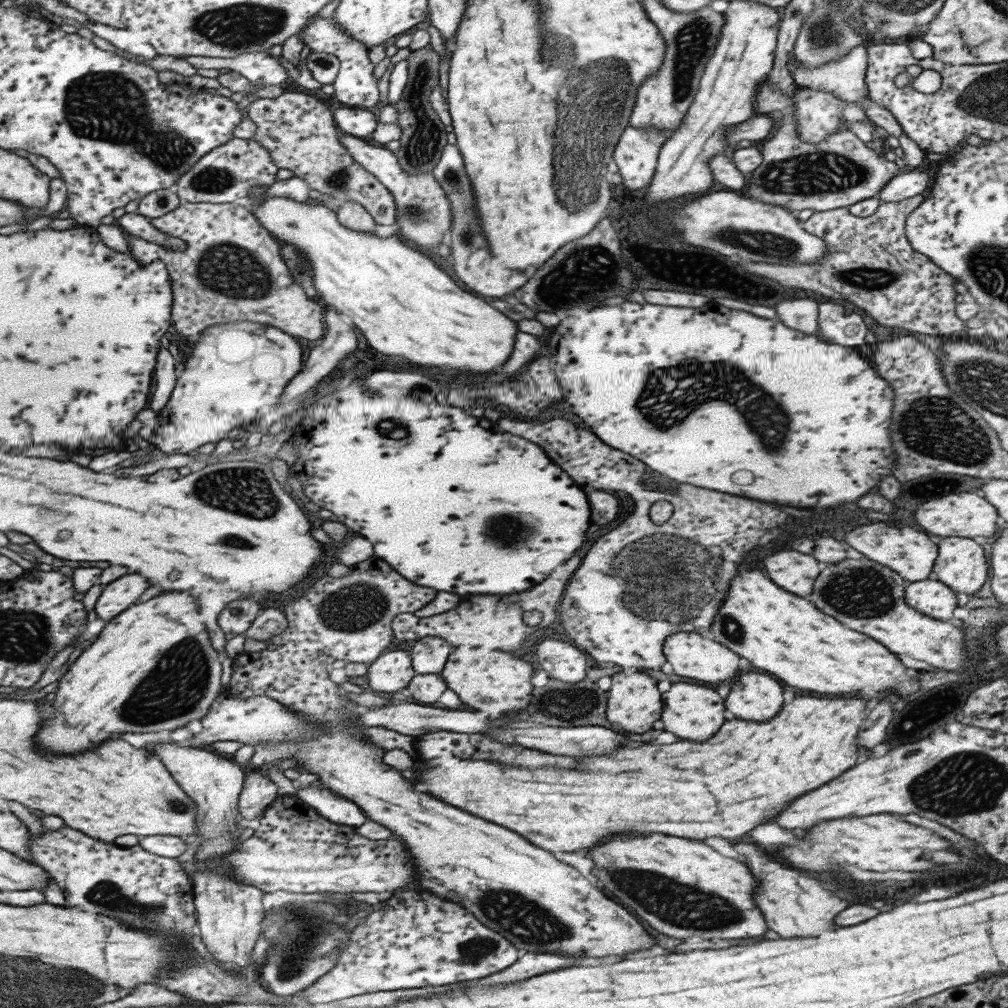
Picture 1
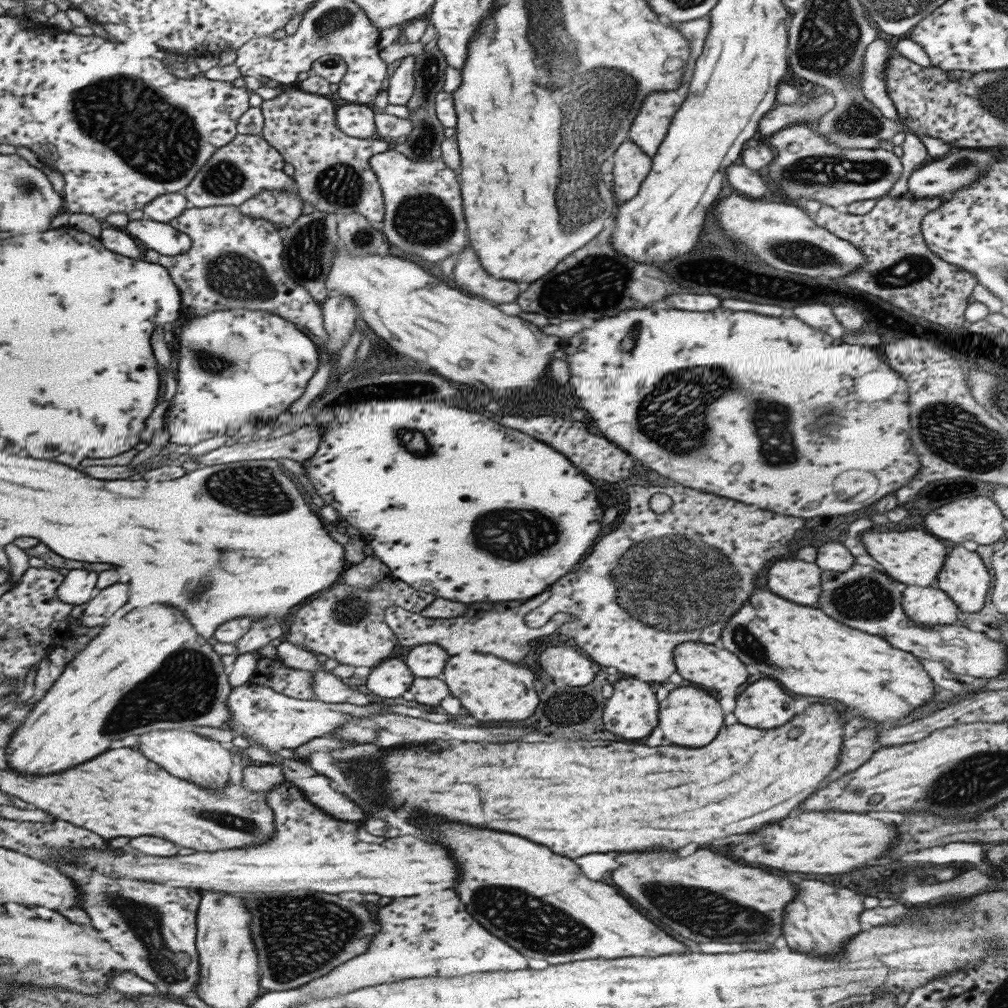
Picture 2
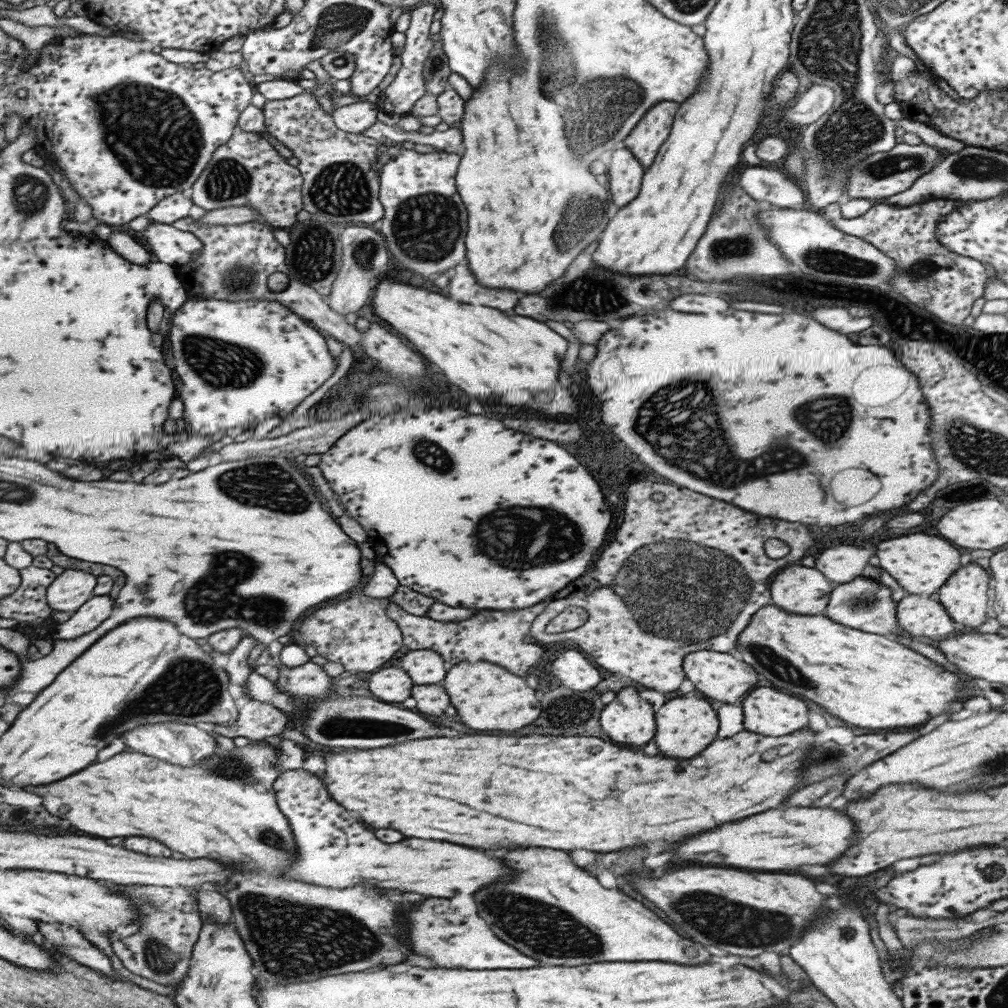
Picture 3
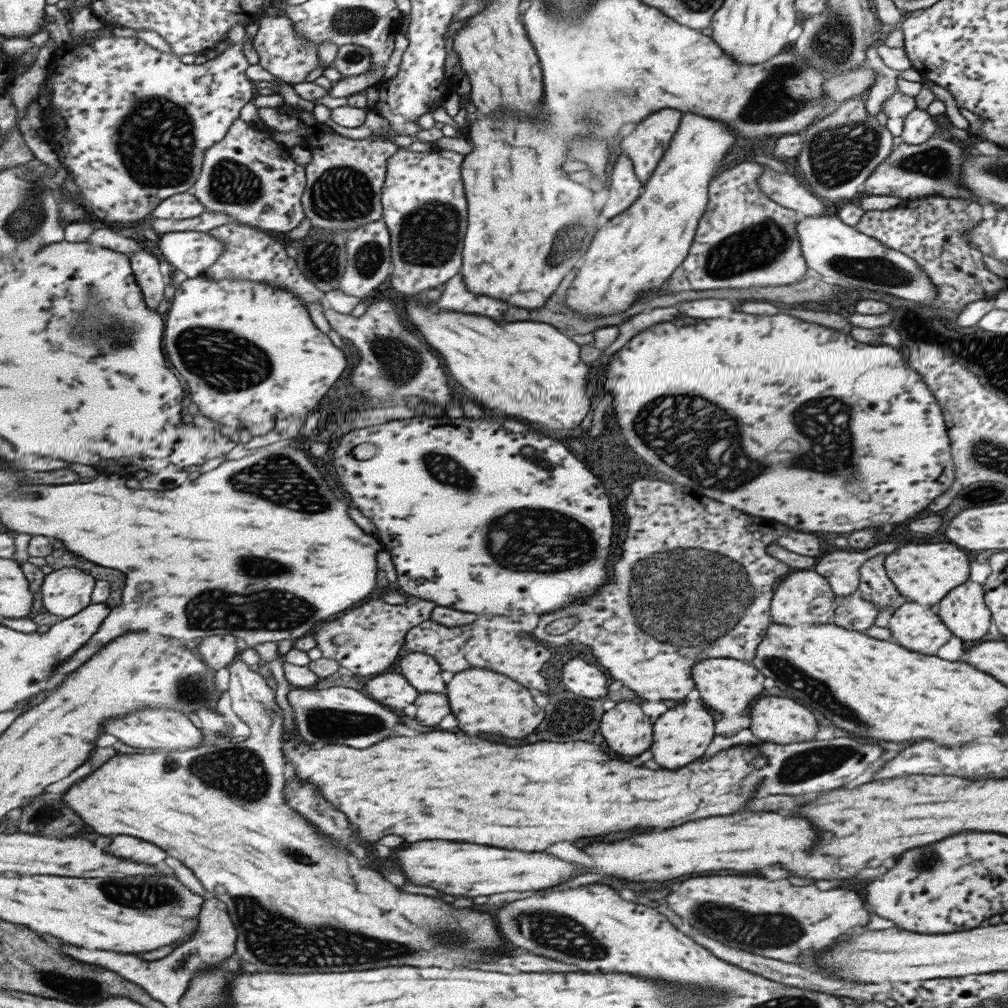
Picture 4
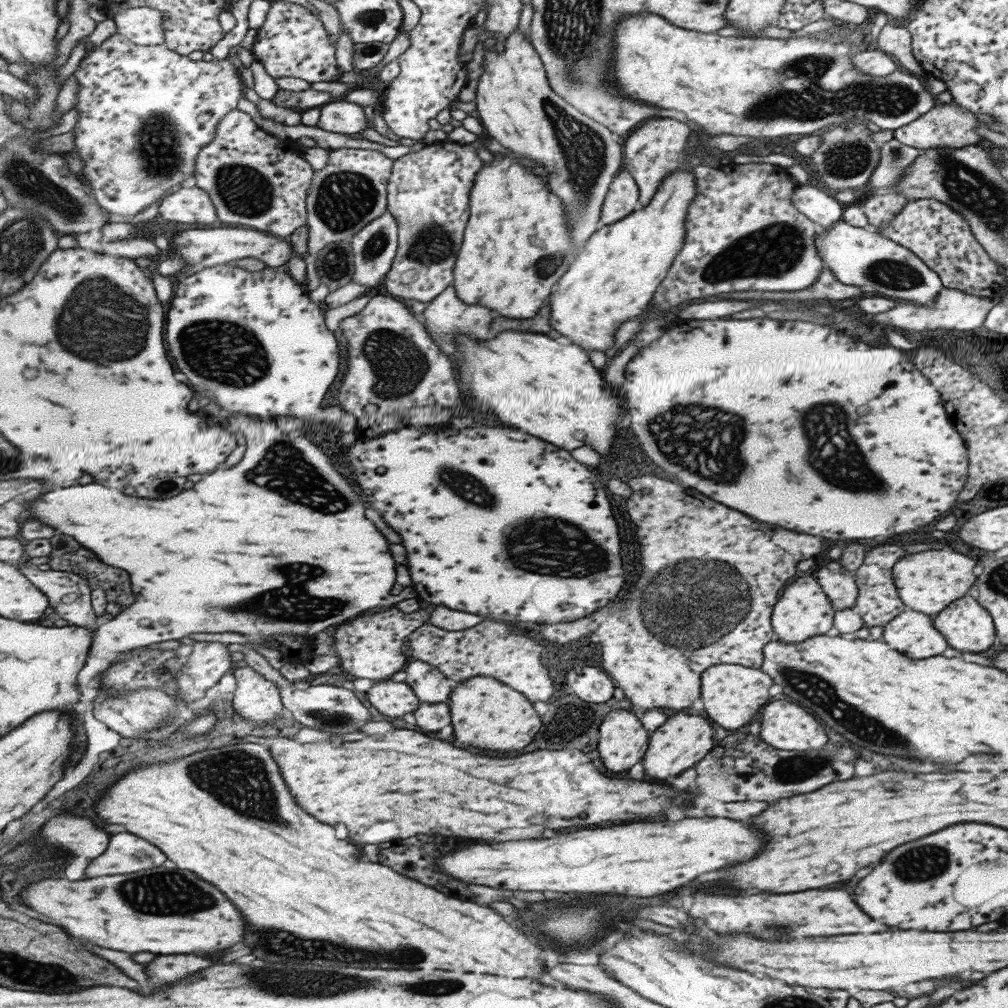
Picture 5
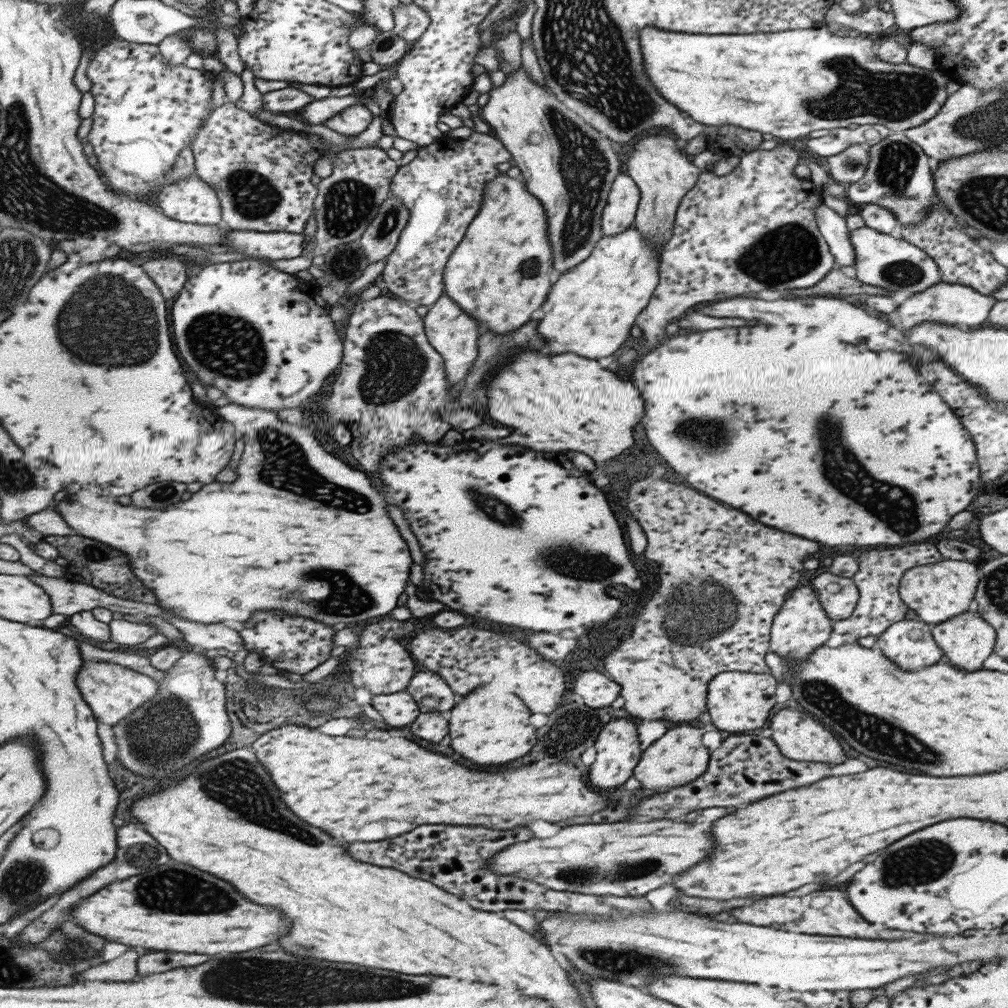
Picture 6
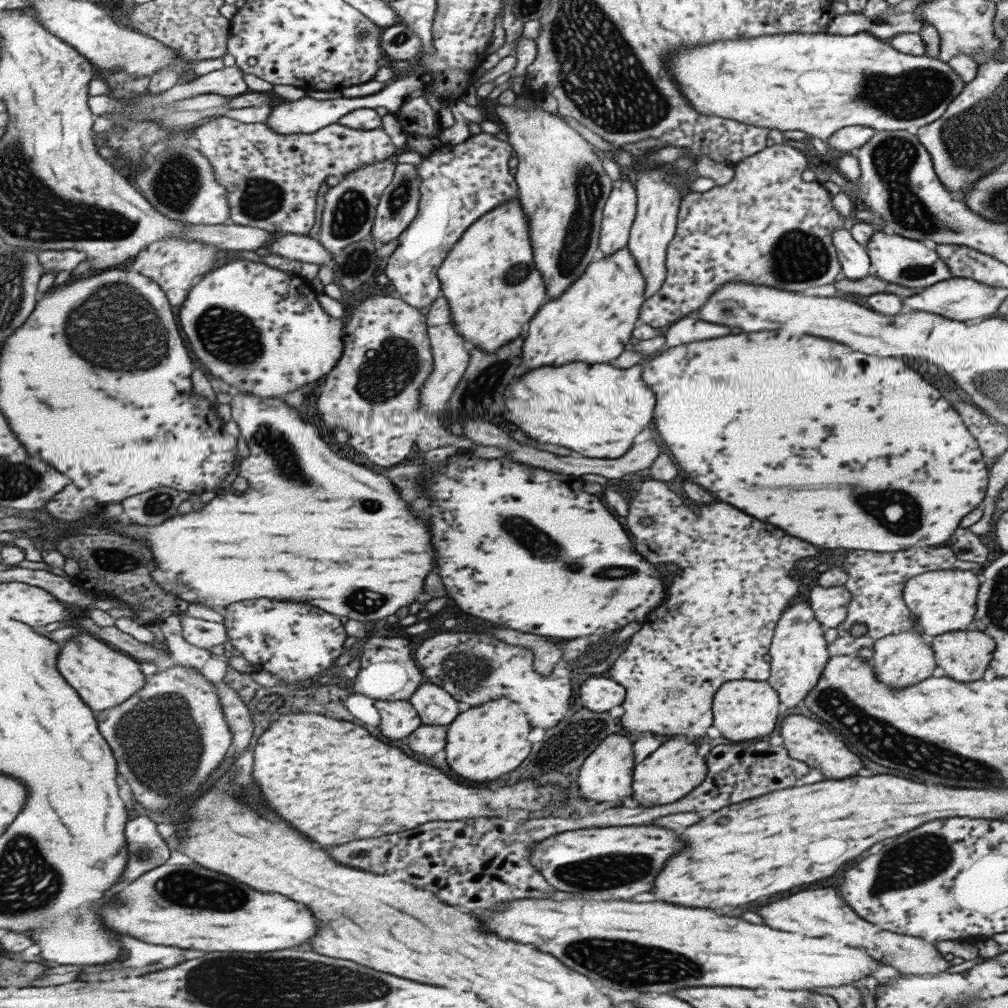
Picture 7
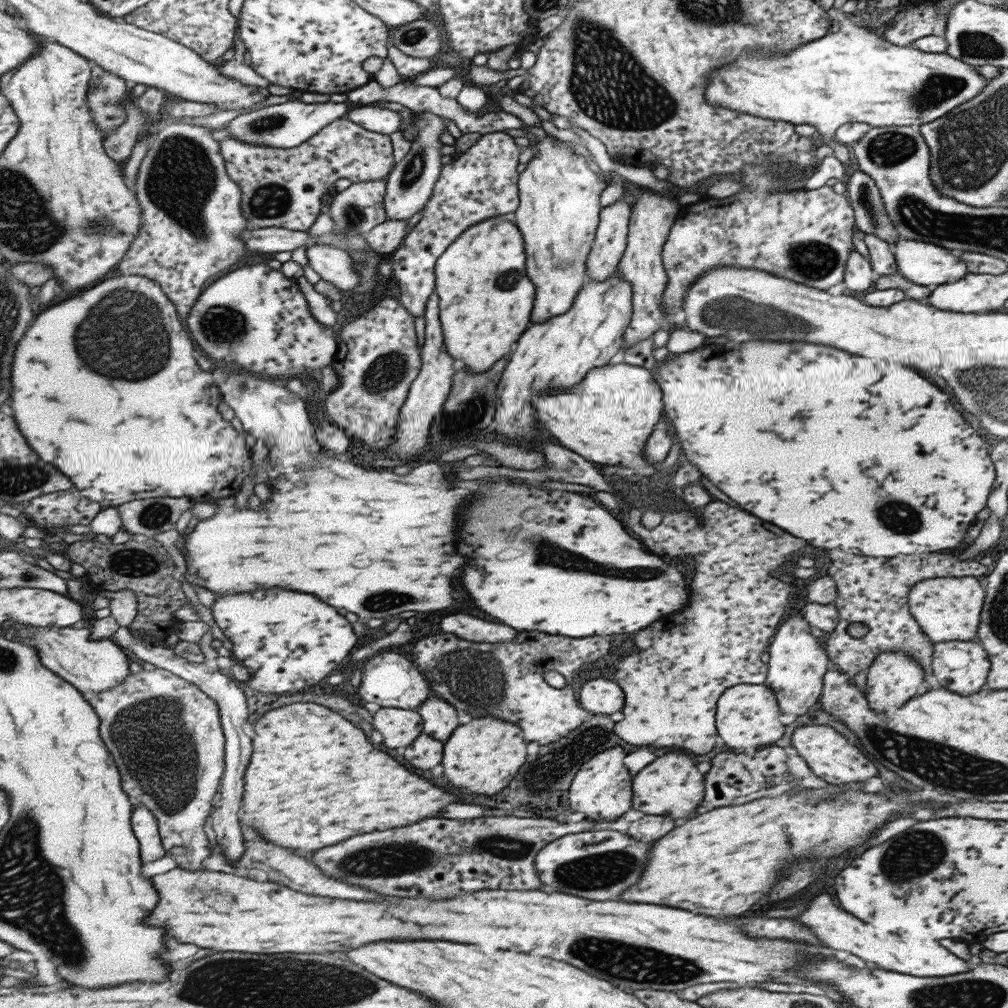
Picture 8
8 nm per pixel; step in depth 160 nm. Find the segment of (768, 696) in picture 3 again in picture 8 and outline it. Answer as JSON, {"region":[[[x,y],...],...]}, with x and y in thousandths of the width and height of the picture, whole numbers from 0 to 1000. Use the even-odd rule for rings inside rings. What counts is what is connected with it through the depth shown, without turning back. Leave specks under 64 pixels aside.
{"region":[[[793,720],[785,721],[785,740],[800,756],[809,771],[814,772],[821,778],[842,778],[842,776],[856,776],[862,770],[870,770],[870,764],[864,754],[860,754],[848,740],[822,720]]]}

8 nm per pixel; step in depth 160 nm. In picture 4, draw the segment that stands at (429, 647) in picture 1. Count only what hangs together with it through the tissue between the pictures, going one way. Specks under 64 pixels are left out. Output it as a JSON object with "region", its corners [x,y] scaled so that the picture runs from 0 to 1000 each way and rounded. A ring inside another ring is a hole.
{"region":[[[407,647],[398,653],[394,663],[396,669],[415,688],[441,687],[441,677],[438,671],[438,663],[429,651]]]}

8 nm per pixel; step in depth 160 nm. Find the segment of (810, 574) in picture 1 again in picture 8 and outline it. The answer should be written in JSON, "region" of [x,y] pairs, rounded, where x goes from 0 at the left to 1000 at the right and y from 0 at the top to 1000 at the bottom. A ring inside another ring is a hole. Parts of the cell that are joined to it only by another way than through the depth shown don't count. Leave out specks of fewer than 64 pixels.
{"region":[[[795,609],[781,612],[770,622],[770,628],[759,647],[761,665],[756,678],[768,688],[775,708],[786,708],[789,711],[799,708],[811,696],[815,684],[815,671],[823,662],[819,647],[803,628],[803,622],[804,619]]]}

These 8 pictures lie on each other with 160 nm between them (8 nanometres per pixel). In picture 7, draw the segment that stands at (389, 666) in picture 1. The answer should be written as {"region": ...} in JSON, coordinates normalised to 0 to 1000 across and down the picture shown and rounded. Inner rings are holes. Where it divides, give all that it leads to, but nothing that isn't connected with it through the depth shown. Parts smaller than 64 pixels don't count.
{"region":[[[371,694],[377,712],[376,726],[388,734],[404,732],[416,722],[417,713],[404,694]]]}

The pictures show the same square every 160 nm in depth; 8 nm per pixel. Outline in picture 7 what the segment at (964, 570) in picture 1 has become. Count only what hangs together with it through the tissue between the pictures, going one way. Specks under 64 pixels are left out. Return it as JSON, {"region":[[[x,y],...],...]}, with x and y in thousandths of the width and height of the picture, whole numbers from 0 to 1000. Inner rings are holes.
{"region":[[[948,625],[925,631],[923,638],[929,661],[949,677],[963,677],[980,662],[986,635],[972,625]]]}

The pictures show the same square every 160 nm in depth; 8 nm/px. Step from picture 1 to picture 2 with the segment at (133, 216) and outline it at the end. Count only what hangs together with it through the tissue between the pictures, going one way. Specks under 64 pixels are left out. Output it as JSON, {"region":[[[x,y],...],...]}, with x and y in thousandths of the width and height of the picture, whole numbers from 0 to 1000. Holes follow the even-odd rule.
{"region":[[[142,215],[128,219],[124,229],[161,254],[183,253],[188,248],[189,236],[171,223]]]}

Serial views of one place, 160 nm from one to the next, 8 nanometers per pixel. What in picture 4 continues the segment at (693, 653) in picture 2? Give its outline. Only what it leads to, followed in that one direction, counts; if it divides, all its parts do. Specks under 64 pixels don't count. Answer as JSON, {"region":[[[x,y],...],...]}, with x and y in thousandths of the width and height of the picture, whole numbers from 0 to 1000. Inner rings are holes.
{"region":[[[702,653],[691,656],[686,662],[686,673],[693,685],[693,692],[707,704],[719,708],[719,706],[729,706],[737,708],[739,704],[753,690],[757,685],[758,671],[747,661],[739,656],[729,655],[726,653]]]}

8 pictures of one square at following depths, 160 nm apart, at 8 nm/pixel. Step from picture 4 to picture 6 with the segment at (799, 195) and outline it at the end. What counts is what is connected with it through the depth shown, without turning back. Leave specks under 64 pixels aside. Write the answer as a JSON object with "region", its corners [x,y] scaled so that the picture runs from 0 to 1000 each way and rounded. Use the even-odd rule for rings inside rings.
{"region":[[[815,200],[808,206],[808,215],[813,231],[828,260],[842,270],[842,264],[848,260],[848,253],[846,253],[846,245],[842,241],[842,228],[839,226],[837,215],[830,213]]]}

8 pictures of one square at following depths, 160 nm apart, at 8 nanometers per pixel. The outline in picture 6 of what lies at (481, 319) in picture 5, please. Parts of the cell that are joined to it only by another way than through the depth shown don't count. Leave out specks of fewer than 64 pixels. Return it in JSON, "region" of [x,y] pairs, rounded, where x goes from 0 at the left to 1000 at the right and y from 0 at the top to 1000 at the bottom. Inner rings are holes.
{"region":[[[438,293],[428,306],[424,308],[419,316],[421,332],[425,340],[438,352],[439,368],[441,368],[446,384],[459,377],[461,368],[470,359],[473,353],[473,327],[474,317],[463,313],[451,300],[442,293]]]}

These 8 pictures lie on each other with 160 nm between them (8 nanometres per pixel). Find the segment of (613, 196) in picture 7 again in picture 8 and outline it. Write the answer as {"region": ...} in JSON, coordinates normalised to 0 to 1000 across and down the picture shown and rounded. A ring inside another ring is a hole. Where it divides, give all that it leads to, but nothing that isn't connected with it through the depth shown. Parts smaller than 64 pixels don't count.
{"region":[[[620,195],[595,208],[586,247],[580,257],[582,278],[597,279],[606,274],[621,244],[625,204]]]}

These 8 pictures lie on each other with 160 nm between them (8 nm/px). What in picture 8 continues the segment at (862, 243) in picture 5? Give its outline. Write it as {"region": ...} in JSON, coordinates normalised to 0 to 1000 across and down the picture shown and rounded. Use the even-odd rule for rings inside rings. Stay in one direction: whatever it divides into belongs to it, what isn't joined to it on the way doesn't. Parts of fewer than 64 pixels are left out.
{"region":[[[892,237],[885,244],[890,272],[906,282],[930,284],[959,272],[957,261],[951,259],[951,249],[908,238]]]}

